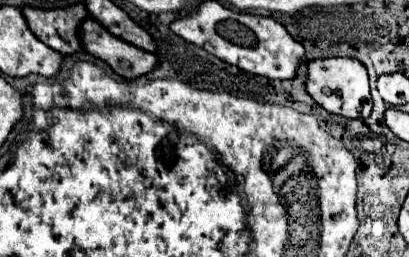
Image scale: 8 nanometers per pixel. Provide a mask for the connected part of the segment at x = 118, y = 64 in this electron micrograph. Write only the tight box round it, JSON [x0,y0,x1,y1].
[80,21,156,79]

